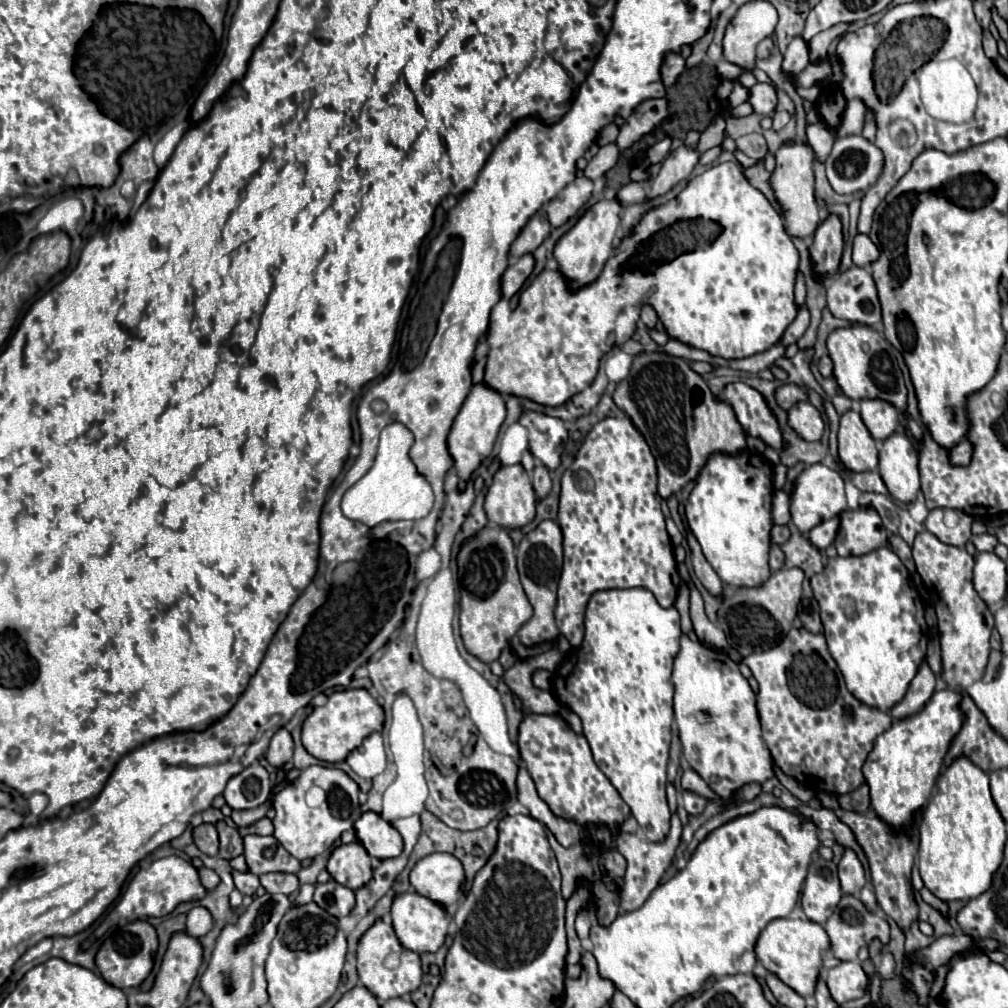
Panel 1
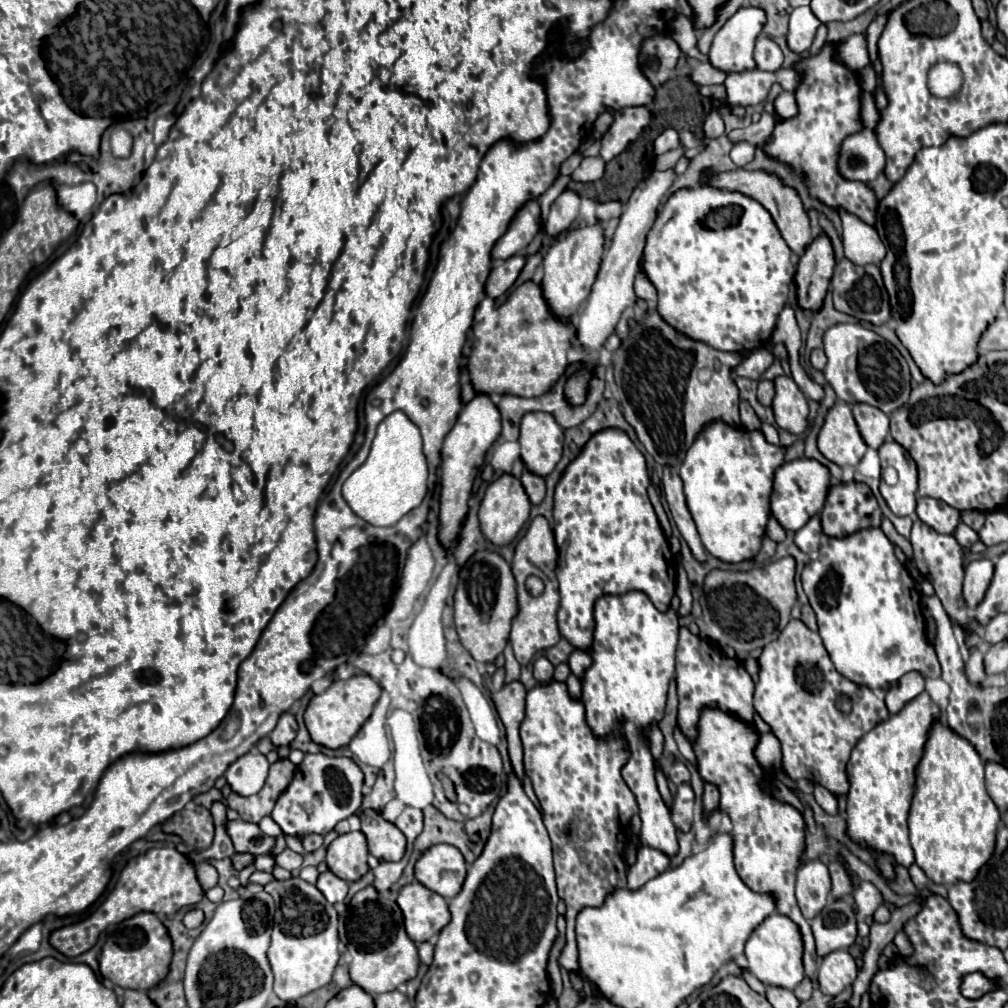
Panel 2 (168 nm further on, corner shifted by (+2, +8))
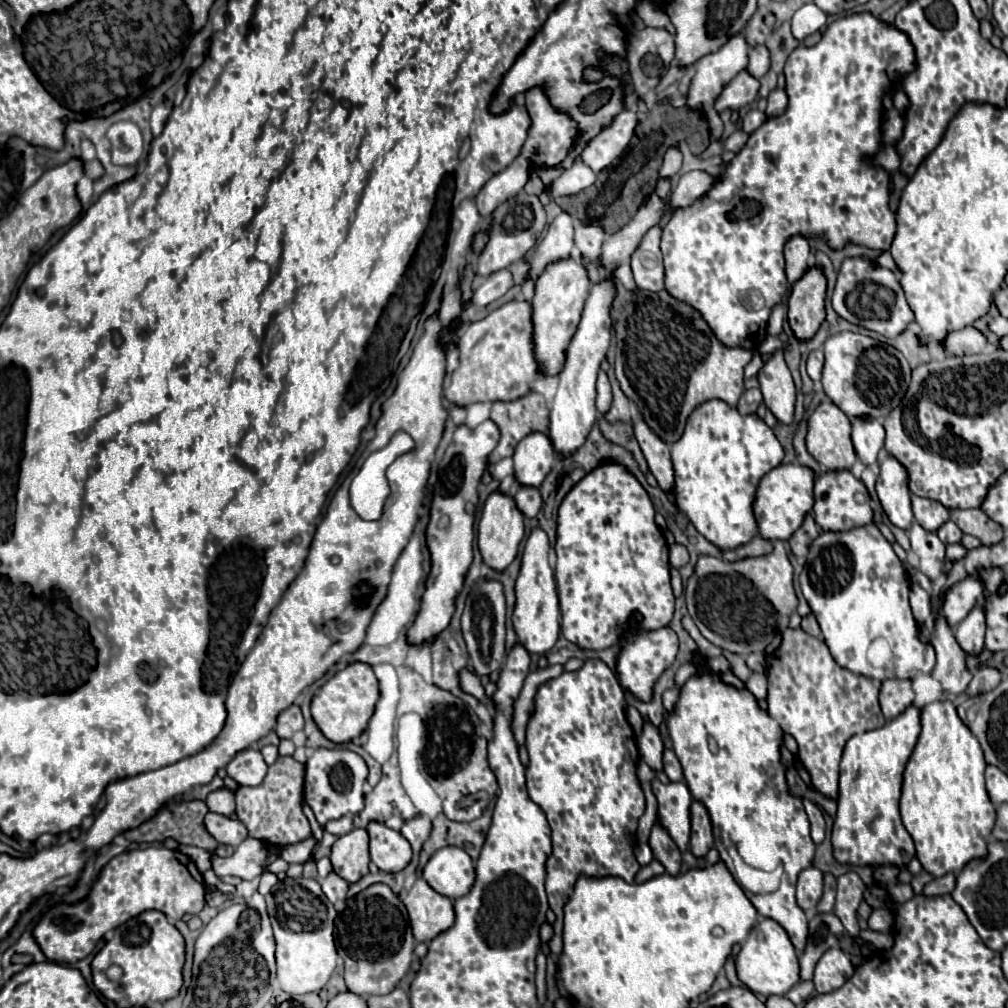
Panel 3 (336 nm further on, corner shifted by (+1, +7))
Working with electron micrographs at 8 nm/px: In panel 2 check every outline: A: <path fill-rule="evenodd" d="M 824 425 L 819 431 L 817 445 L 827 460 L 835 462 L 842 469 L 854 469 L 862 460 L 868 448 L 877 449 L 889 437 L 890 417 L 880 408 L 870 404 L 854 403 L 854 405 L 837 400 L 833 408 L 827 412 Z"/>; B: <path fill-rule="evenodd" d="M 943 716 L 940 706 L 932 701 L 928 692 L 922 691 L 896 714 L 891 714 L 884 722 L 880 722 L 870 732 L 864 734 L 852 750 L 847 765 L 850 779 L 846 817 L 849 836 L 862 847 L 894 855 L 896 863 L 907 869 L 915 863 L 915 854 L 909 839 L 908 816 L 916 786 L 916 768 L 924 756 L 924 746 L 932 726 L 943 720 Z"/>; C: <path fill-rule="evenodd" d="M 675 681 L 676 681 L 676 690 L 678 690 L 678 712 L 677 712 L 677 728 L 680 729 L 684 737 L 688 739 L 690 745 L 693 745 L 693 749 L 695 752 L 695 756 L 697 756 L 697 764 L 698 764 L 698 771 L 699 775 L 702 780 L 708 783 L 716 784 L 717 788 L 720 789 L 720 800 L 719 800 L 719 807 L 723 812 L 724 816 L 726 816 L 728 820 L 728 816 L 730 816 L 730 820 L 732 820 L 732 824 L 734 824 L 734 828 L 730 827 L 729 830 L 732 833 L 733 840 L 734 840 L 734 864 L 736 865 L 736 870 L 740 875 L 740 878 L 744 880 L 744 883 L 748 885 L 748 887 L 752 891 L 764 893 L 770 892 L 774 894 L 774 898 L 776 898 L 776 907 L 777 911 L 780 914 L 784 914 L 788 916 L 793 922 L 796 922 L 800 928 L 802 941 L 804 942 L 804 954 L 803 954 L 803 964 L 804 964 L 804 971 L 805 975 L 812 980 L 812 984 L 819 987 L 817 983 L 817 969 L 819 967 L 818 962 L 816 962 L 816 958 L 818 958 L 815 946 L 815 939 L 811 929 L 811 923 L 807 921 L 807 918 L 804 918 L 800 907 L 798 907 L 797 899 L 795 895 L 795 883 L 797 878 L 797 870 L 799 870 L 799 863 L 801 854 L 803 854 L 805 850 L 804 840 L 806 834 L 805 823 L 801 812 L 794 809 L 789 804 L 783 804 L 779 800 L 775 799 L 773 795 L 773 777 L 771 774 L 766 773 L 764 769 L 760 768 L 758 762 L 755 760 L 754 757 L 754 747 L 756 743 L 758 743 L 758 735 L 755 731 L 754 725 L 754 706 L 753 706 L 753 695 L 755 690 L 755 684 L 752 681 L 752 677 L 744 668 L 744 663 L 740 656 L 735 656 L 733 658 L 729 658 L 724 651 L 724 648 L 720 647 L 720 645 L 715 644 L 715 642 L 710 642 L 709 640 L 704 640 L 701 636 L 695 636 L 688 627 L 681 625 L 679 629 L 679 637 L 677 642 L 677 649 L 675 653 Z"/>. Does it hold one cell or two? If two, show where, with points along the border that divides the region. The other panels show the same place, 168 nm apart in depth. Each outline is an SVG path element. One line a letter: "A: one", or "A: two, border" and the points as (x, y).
A: two, border (851, 405), (851, 412), (855, 419), (856, 427), (868, 447)
B: one
C: two, border (754, 727), (722, 709), (706, 707), (699, 716), (697, 736), (693, 745)

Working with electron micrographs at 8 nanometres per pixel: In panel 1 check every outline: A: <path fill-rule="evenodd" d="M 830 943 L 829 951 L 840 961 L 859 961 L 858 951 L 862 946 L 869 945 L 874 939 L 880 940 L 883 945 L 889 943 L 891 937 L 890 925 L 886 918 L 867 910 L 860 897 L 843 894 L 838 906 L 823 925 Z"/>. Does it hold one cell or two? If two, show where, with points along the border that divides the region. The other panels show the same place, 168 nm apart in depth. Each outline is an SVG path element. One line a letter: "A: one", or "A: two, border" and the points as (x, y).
A: one

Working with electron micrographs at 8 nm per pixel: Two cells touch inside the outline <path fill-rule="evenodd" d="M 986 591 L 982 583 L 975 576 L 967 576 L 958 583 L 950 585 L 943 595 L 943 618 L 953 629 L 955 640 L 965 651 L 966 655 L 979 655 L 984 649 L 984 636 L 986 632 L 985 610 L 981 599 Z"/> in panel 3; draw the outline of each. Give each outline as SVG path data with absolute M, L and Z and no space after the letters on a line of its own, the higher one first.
M967 576L958 583L950 585L943 595L943 618L954 629L981 601L986 591L975 576Z
M981 601L953 629L955 640L966 655L979 655L984 649L985 610Z

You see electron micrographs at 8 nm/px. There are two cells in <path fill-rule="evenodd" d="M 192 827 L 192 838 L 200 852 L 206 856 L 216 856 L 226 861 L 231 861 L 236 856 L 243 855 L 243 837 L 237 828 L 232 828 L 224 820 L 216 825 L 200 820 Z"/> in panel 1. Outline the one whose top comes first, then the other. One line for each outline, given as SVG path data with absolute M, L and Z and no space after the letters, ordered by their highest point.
M200 820L200 826L197 823L192 827L192 838L200 852L206 856L219 855L219 836L216 826Z
M224 820L215 825L219 836L219 858L231 861L236 856L243 855L243 837L237 828L232 828Z

